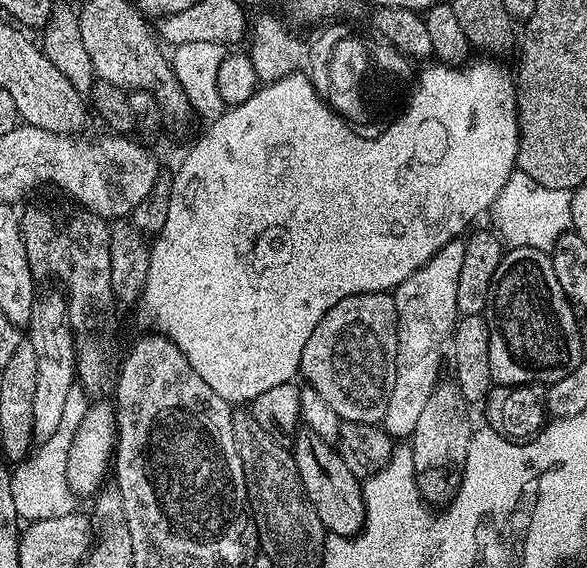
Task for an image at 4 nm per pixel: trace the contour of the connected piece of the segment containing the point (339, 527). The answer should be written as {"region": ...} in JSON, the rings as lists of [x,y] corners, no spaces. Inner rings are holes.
{"region":[[[302,427],[292,438],[292,452],[306,497],[312,503],[327,534],[336,537],[357,537],[366,521],[362,485],[359,477],[348,471],[348,466],[344,459],[340,459],[337,448],[331,442],[323,441],[320,435]]]}

